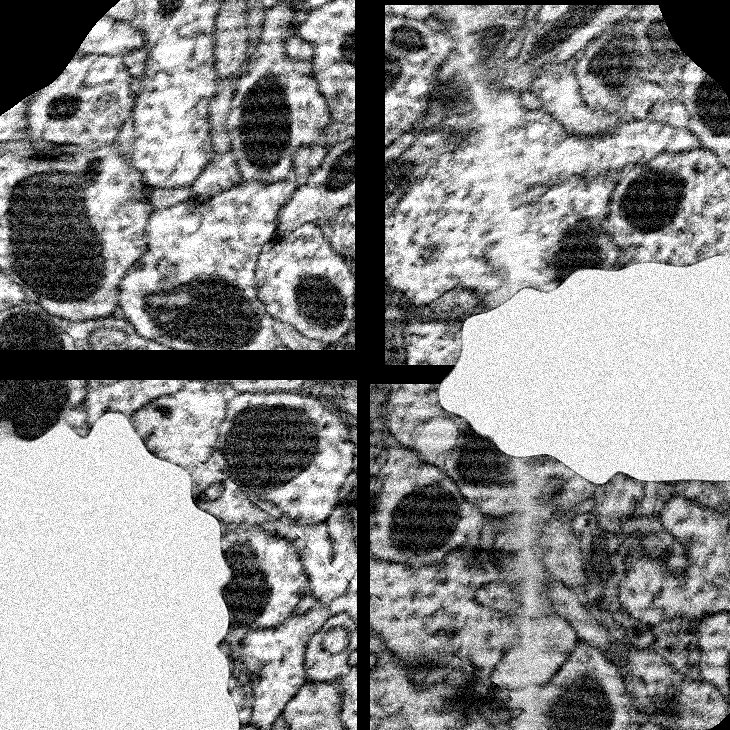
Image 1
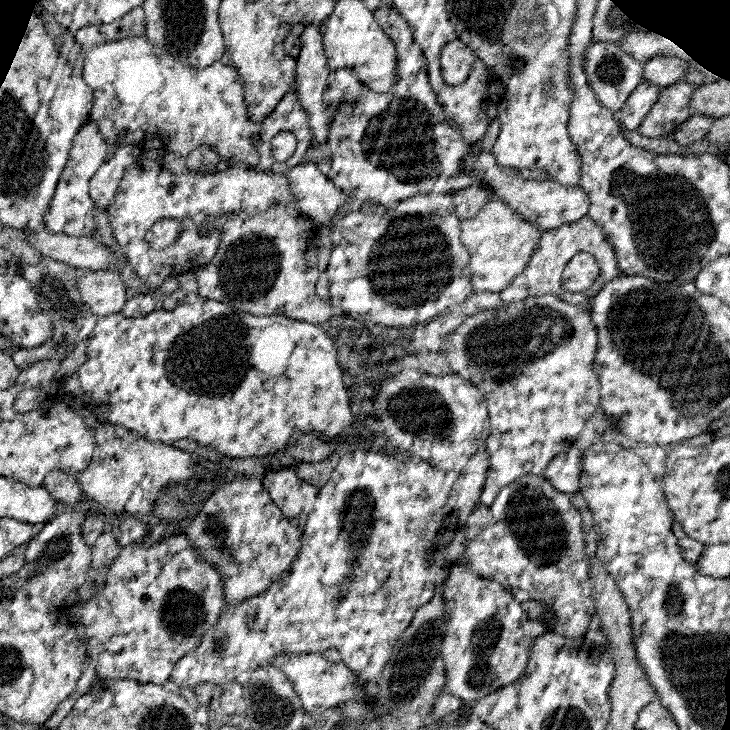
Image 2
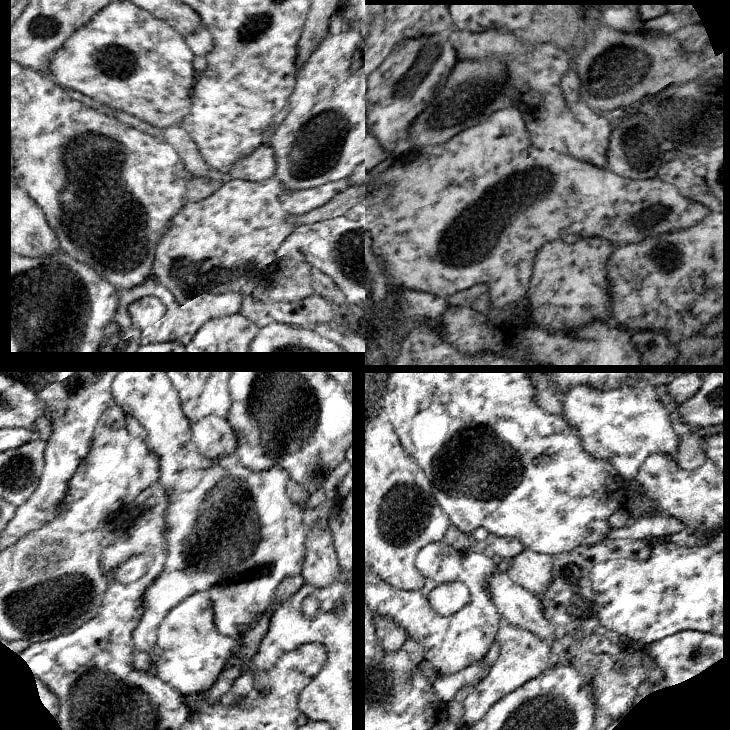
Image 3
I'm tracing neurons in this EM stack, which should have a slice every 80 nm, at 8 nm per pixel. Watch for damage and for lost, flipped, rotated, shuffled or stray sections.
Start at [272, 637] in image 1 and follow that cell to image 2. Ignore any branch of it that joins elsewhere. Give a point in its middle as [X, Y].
[312, 74]

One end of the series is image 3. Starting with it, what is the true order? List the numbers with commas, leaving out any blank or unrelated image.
3, 2, 1

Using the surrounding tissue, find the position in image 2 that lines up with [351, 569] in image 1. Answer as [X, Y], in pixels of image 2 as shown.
[278, 197]

